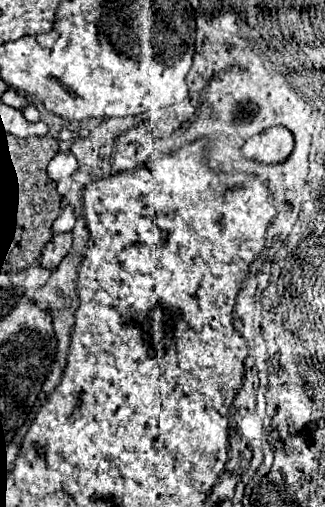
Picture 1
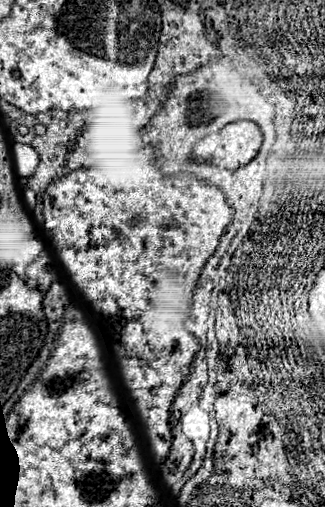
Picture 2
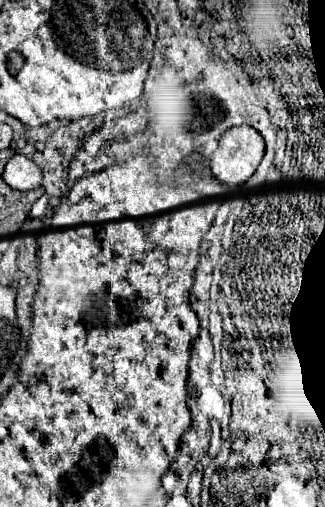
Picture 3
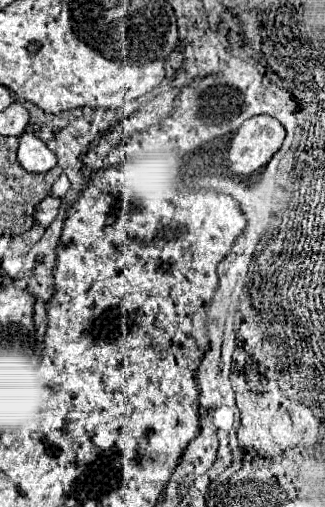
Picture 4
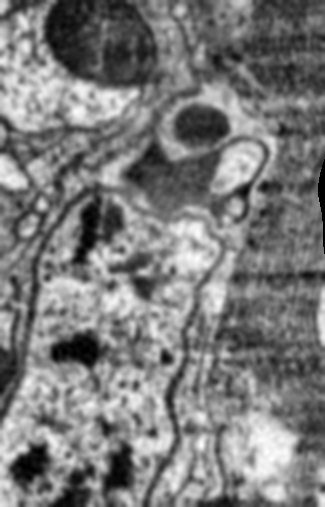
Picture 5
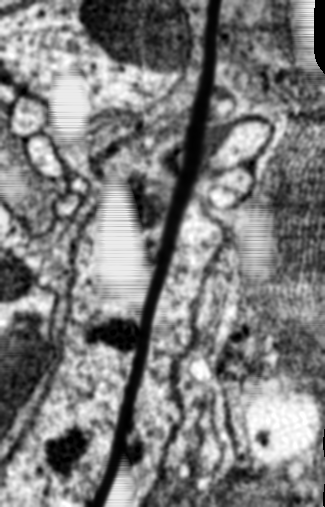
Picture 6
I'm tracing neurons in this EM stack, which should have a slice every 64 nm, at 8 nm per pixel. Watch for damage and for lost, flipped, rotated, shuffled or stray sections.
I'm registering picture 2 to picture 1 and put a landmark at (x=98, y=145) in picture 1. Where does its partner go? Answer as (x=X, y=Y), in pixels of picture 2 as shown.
(x=56, y=138)

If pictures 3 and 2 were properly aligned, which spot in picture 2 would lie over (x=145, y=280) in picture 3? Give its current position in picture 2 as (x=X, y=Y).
(x=133, y=302)

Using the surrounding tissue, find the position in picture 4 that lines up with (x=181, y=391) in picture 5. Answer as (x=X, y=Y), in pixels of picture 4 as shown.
(x=205, y=370)

